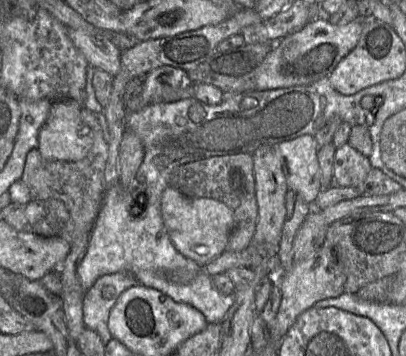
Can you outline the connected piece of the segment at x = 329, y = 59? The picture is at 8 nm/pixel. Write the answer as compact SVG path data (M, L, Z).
M317 16L300 30L279 40L257 69L255 89L262 91L299 86L328 77L357 45L364 26L363 19L357 17L346 25L337 26L330 23L326 16Z

